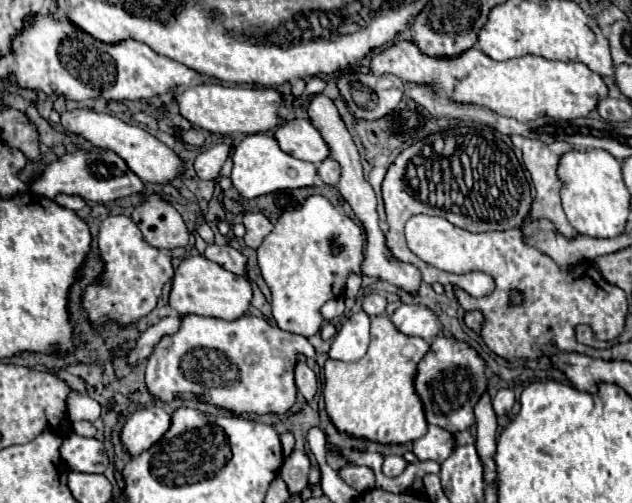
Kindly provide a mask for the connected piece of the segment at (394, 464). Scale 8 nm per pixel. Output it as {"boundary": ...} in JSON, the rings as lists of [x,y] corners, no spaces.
{"boundary":[[[388,455],[382,465],[382,473],[386,477],[398,477],[408,467],[408,461],[402,455]]]}

